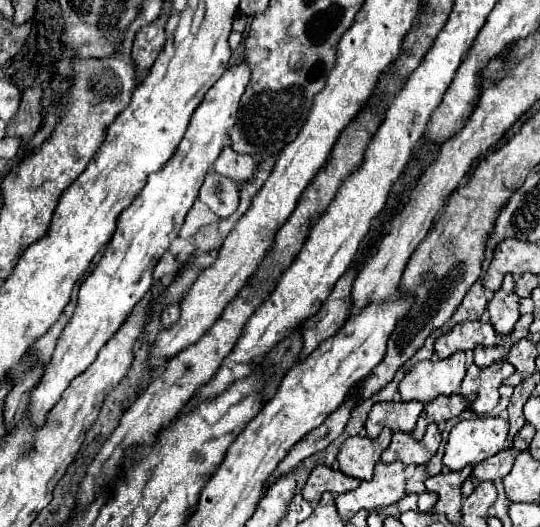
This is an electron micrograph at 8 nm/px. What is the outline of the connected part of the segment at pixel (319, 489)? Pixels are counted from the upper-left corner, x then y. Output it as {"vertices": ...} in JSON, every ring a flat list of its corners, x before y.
{"vertices":[[317,466,309,474,305,486,301,488,301,494,305,496,305,500,311,506,315,506,323,492,331,492,333,496,339,496,343,492,355,490,359,486,359,482,361,480,345,476,341,470,333,470,333,468,327,468,327,466]]}

